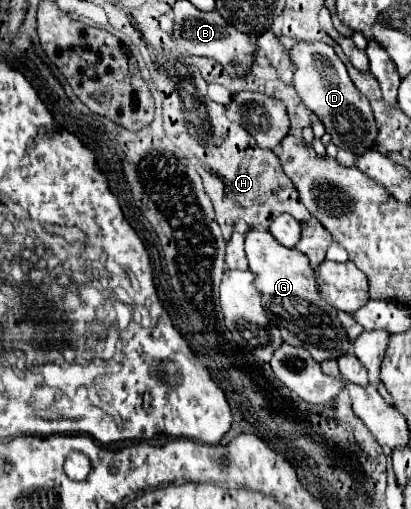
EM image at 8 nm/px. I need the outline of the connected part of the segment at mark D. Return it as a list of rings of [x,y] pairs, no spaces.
[[[298,42],[290,50],[290,60],[294,64],[294,88],[300,100],[320,118],[320,122],[326,126],[326,132],[334,136],[332,142],[338,148],[352,150],[354,154],[372,148],[378,130],[370,102],[356,90],[344,62],[336,56],[334,48],[322,42]]]

